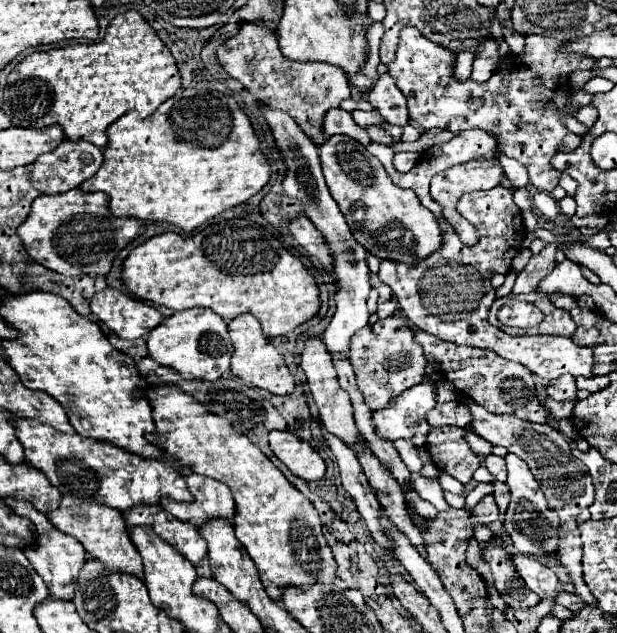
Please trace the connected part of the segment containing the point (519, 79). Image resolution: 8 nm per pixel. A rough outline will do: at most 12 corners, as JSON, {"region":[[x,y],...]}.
{"region":[[404,27],[388,67],[424,129],[484,129],[552,193],[568,75],[570,39],[526,35],[486,83]]}

